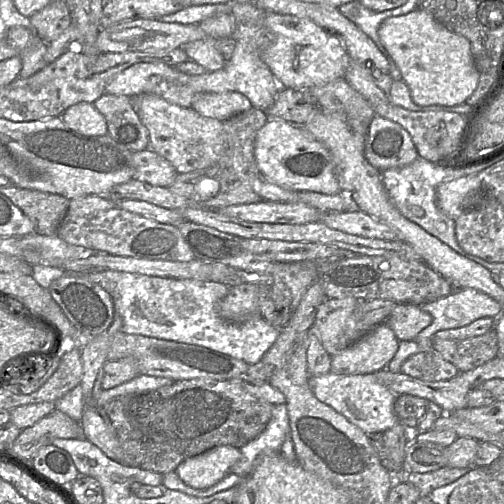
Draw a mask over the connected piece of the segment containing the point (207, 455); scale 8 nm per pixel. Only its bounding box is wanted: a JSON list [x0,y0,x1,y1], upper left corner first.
[175,446,241,489]

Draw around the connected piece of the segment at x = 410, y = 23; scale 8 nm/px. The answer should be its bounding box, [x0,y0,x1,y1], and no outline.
[378,9,479,107]

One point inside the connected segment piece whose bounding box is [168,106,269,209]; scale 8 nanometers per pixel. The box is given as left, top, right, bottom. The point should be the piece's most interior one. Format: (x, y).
(228, 181)

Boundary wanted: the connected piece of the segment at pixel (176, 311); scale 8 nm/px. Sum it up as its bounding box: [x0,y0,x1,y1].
[86,269,280,365]

